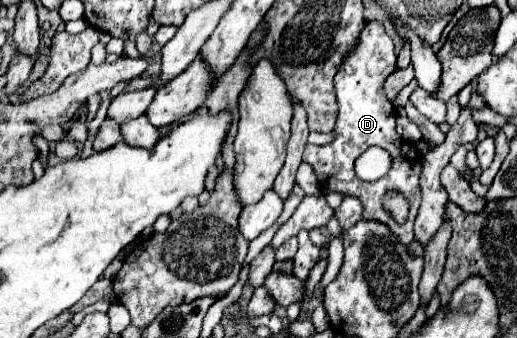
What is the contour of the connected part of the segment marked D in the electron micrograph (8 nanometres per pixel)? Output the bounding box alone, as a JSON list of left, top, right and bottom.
[304,22,422,254]

